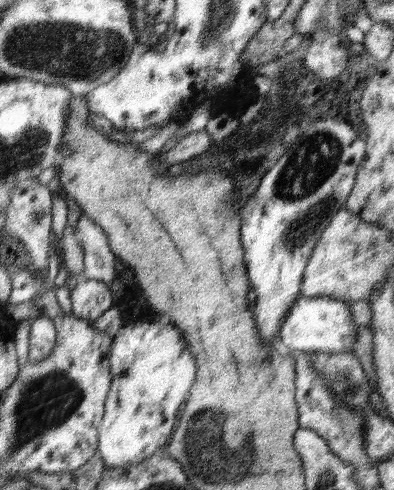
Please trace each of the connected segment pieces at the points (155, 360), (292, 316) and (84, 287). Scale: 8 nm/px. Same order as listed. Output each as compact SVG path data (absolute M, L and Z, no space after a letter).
M172 322L126 324L112 338L107 364L113 380L99 426L98 451L105 468L118 468L132 462L139 464L166 444L173 435L176 414L191 394L190 388L197 376L194 356L190 354L181 330Z
M302 294L289 310L278 341L296 353L307 354L309 351L318 350L350 355L357 342L357 330L359 326L351 315L351 308L341 299L318 296L308 298Z
M101 280L79 281L70 292L72 314L77 319L94 321L114 306L112 294L110 287Z

